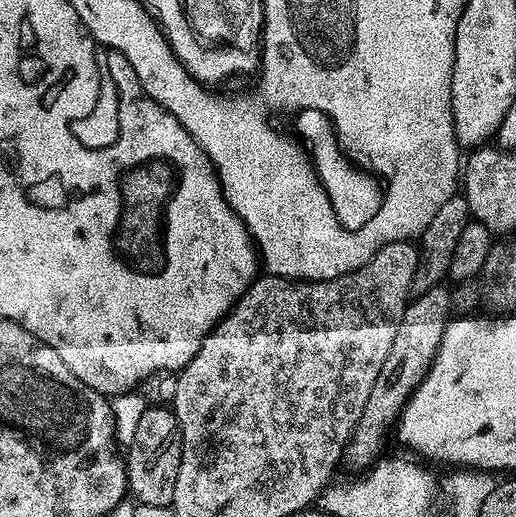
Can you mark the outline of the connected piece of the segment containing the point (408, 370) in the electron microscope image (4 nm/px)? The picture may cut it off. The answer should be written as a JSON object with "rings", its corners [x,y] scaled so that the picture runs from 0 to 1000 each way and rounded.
{"rings":[[[851,553],[802,573],[789,586],[767,631],[767,654],[760,654],[760,669],[752,669],[752,692],[744,692],[744,708],[736,708],[736,723],[729,731],[729,743],[721,747],[721,762],[713,762],[713,778],[705,778],[694,820],[678,838],[678,857],[667,876],[672,892],[688,890],[690,896],[709,901],[734,888],[733,872],[740,867],[748,826],[754,820],[758,826],[769,814],[781,783],[826,727],[849,681],[868,609],[874,605],[872,569],[870,555]]]}

